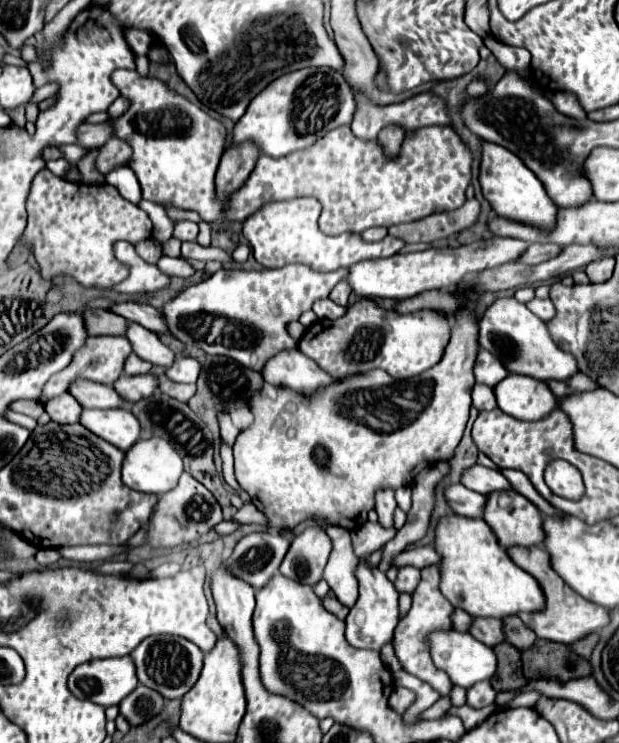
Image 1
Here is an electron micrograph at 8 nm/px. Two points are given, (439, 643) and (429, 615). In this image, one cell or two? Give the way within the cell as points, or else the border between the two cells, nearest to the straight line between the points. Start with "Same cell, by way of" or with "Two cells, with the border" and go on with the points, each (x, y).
Two cells, with the border (453, 630), (436, 631), (428, 637), (432, 661), (438, 669), (441, 669), (448, 675), (453, 686)

